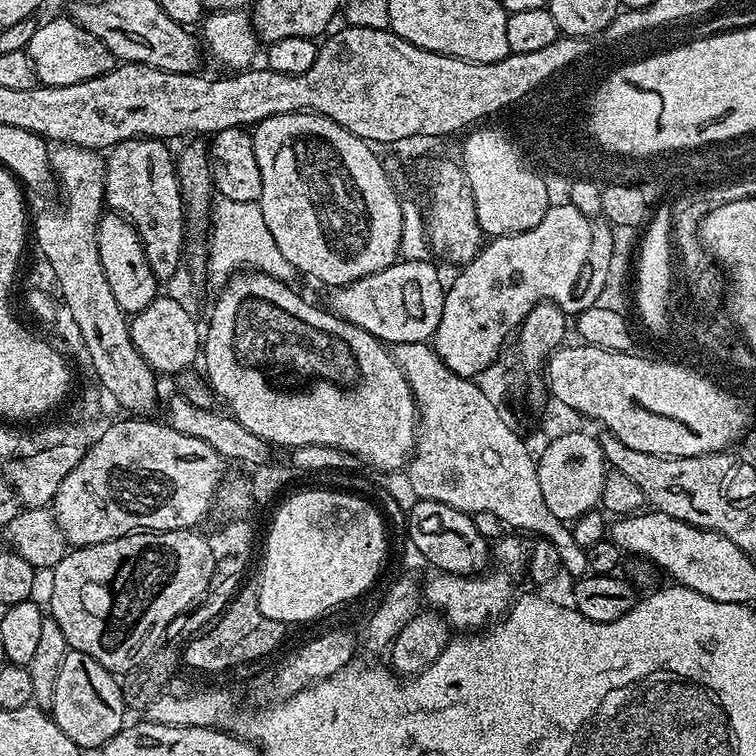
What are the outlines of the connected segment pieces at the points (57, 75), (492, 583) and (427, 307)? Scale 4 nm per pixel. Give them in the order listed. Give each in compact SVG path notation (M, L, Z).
M67 15L57 20L44 20L37 26L26 49L30 62L36 71L37 81L45 88L74 86L74 82L86 82L106 74L114 66L114 57L94 34L82 30Z
M505 534L495 541L490 548L490 567L477 575L455 576L452 572L432 574L436 576L422 584L422 596L427 607L439 612L453 629L460 628L456 630L464 634L478 632L495 624L512 607L518 592L516 583L528 570L529 545L523 544L519 538L516 534Z
M400 258L374 274L366 274L366 278L332 288L327 307L338 318L366 330L385 345L402 342L423 344L435 337L444 309L445 291L445 281L440 281L440 272L432 262Z

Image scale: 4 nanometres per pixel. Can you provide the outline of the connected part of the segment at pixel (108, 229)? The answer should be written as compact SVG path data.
M104 214L100 217L98 234L98 258L102 258L102 270L106 270L106 282L110 282L110 291L118 301L118 306L125 314L135 314L146 310L150 302L158 295L158 281L146 262L146 254L142 250L142 242L134 230L134 226L119 214Z

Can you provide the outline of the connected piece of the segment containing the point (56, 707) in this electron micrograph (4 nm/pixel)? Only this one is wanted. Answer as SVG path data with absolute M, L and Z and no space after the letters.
M69 650L62 658L62 670L58 670L58 682L54 682L50 715L57 726L81 750L99 750L125 727L126 709L120 693L117 677L108 672L94 658Z

